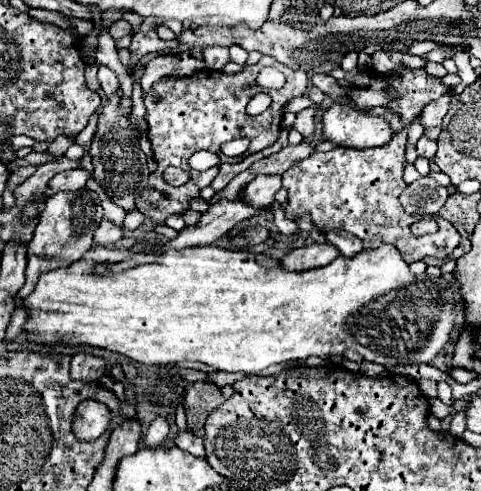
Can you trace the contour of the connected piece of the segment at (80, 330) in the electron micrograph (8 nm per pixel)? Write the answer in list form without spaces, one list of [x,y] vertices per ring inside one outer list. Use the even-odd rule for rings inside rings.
[[[121,245],[115,247],[93,247],[83,259],[71,263],[65,269],[49,271],[39,277],[33,293],[23,301],[27,309],[31,309],[31,317],[25,323],[25,329],[29,333],[29,341],[37,343],[57,343],[65,341],[69,345],[95,345],[95,347],[105,347],[109,351],[123,353],[125,357],[145,363],[145,365],[173,365],[179,361],[201,361],[205,365],[211,365],[219,371],[241,371],[245,375],[261,373],[269,365],[275,363],[285,363],[291,359],[307,359],[311,355],[329,359],[331,355],[343,357],[345,349],[357,351],[365,361],[379,363],[385,367],[397,367],[397,365],[407,365],[407,363],[431,363],[449,343],[449,335],[455,325],[455,315],[459,309],[459,293],[453,283],[447,287],[435,285],[435,279],[429,277],[427,273],[413,275],[401,253],[397,253],[397,247],[393,245],[381,245],[377,249],[363,249],[355,257],[343,257],[339,255],[333,263],[317,269],[307,269],[307,271],[287,271],[283,265],[275,267],[265,267],[255,261],[255,255],[247,249],[223,249],[223,247],[189,247],[182,250],[170,249],[165,251],[159,263],[147,263],[147,265],[137,265],[133,269],[127,269],[123,273],[107,273],[107,275],[97,275],[93,273],[93,267],[97,263],[117,263],[125,261],[131,257],[131,249],[123,249]]]

